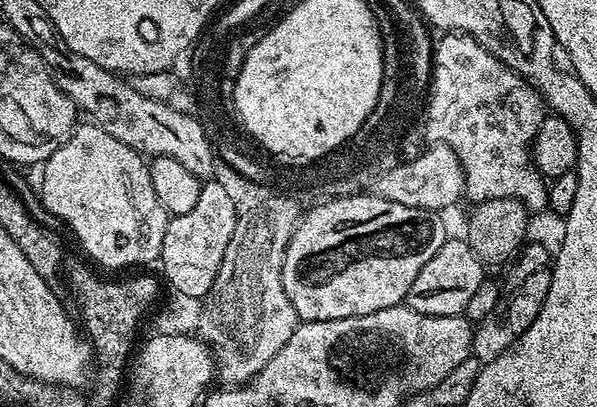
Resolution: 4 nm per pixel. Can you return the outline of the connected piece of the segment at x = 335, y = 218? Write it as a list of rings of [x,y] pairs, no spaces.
[[[360,194],[317,202],[303,212],[282,261],[282,285],[290,305],[304,321],[330,321],[401,306],[408,298],[410,285],[414,285],[416,272],[442,249],[446,232],[440,219],[437,212],[410,209],[410,205],[398,205],[398,201],[386,201],[380,195]]]

